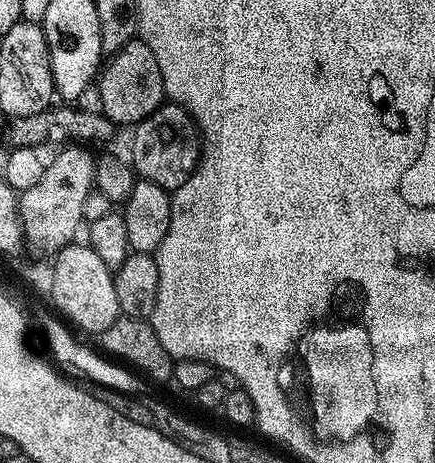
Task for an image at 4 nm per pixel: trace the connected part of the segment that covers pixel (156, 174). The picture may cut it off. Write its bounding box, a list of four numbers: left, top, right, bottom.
[129,102,201,194]

